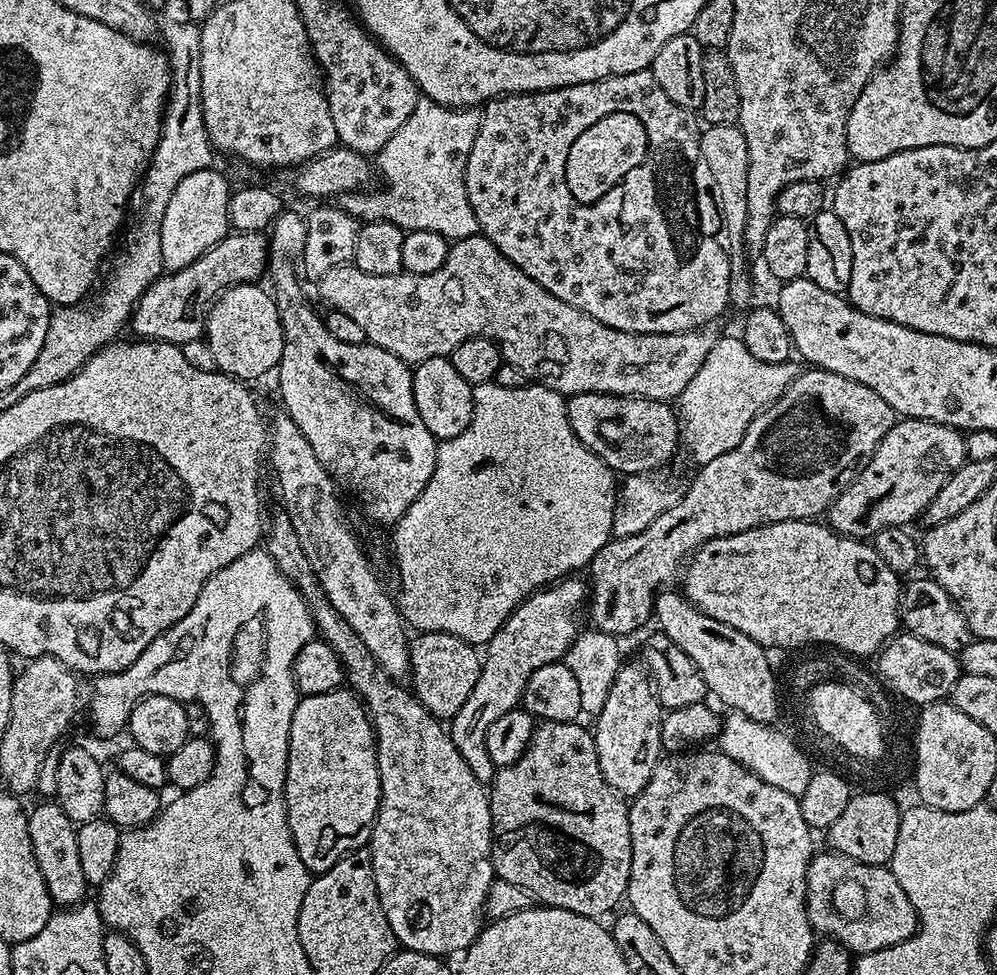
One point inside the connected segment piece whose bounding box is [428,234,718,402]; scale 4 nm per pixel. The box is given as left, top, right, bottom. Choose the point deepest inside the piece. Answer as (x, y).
(563, 348)

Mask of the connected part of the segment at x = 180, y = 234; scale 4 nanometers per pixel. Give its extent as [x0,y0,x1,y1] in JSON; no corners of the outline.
[162,167,230,269]

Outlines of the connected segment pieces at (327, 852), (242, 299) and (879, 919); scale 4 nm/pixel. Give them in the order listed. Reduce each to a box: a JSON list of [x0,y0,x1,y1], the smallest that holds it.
[[284,690,380,874],[204,283,283,382],[808,850,918,954]]

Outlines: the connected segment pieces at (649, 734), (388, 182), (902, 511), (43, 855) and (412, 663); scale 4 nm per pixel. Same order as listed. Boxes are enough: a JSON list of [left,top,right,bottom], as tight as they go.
[[594,663,662,798],[339,98,481,232],[827,419,966,538],[27,800,88,908],[408,633,481,722]]

